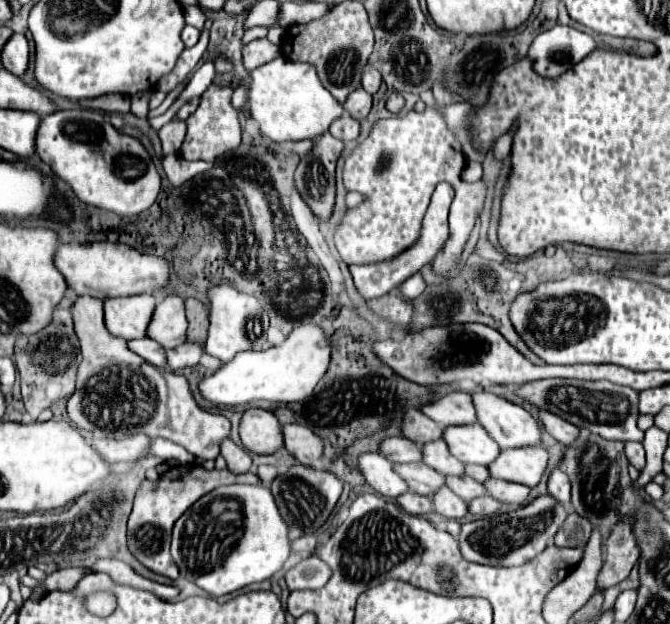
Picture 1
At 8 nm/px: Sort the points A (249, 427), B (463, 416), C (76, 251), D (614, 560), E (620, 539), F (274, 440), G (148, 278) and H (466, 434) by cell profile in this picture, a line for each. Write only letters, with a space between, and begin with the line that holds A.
A F
B
C G
D E
H

